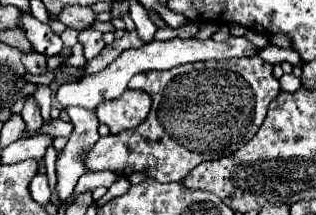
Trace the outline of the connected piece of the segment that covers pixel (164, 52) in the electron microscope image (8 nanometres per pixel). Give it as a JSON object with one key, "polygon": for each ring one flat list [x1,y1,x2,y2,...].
{"polygon":[[232,37,228,43,216,43,214,39,198,41,198,39,172,39,172,41,150,41,140,49,126,49,118,59,114,59,106,69,94,75,86,75,82,79,76,79,72,83,62,83,56,93,56,101,66,109,66,107,84,107,90,111,96,111,96,107,106,101,106,99,118,99,126,89,130,79,136,73,142,71,162,71,170,67,178,67,184,63,196,63,196,61,208,61,208,59,228,59,228,57,250,57,256,55,256,47,246,41,244,37]]}

